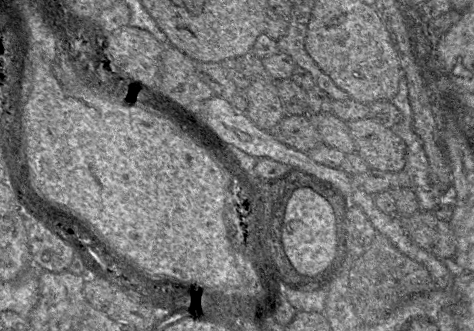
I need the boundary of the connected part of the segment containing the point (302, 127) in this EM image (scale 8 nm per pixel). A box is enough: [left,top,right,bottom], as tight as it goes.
[271,115,323,152]

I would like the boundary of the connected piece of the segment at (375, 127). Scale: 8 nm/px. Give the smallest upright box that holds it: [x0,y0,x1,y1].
[347,117,406,172]

